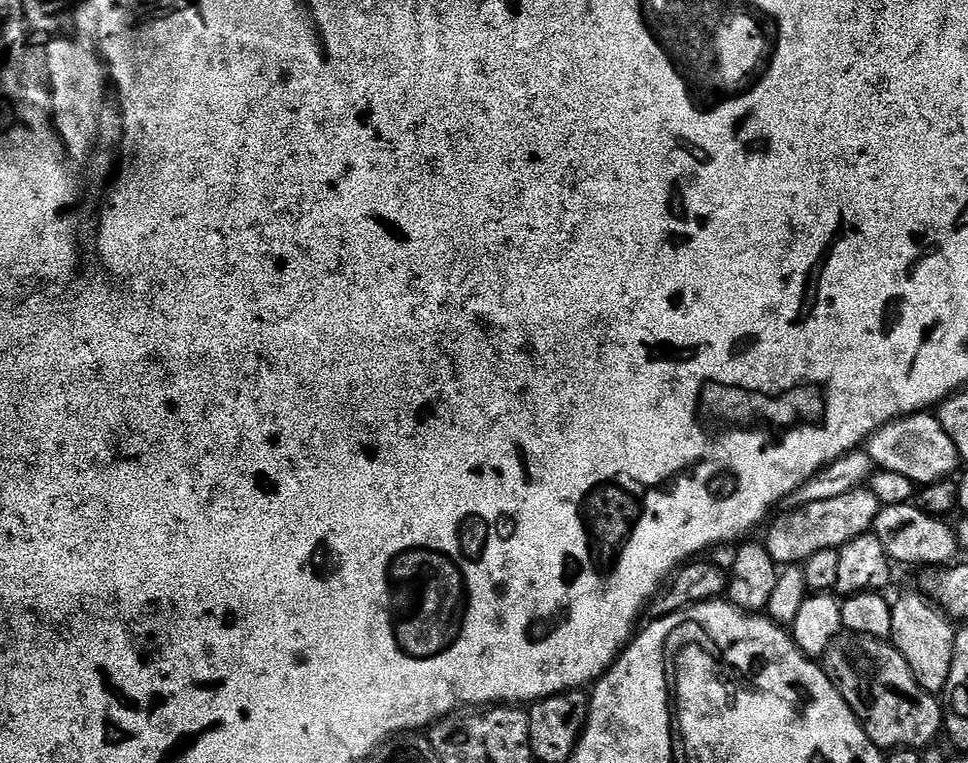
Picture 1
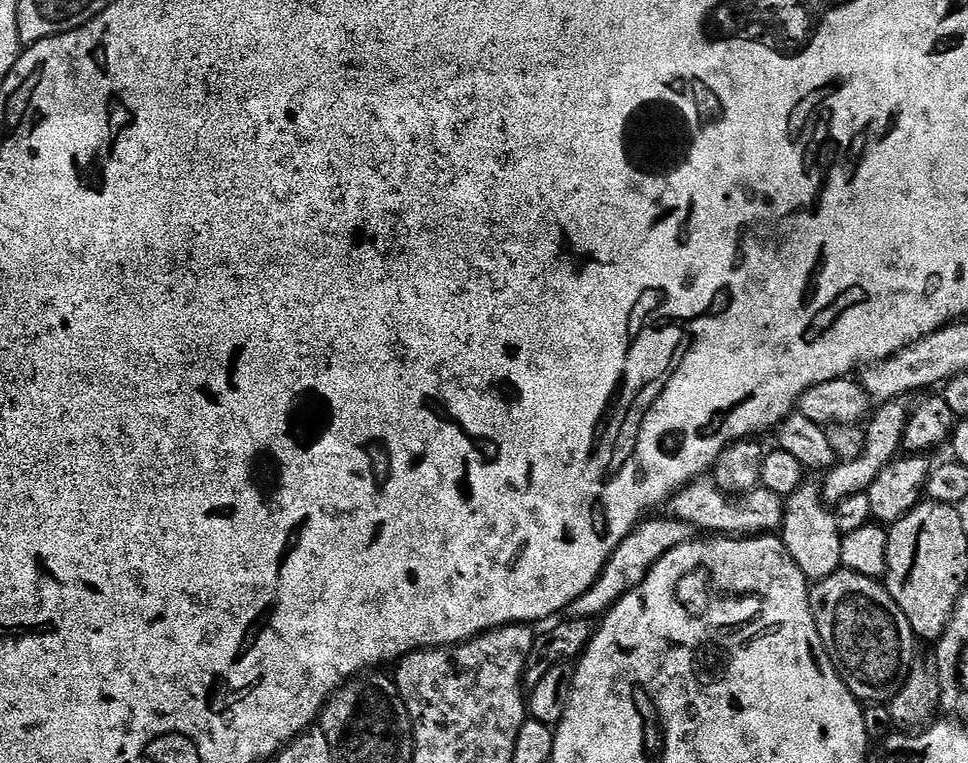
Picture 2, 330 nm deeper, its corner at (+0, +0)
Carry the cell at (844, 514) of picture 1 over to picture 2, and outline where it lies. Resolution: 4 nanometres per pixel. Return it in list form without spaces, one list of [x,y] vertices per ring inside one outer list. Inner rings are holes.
[[[708,478],[687,484],[668,501],[666,511],[671,519],[681,520],[693,530],[700,531],[701,528],[704,531],[701,533],[723,534],[728,538],[767,536],[779,533],[784,526],[784,500],[778,494],[774,494],[774,490],[761,486],[753,492],[746,492],[733,499]]]

